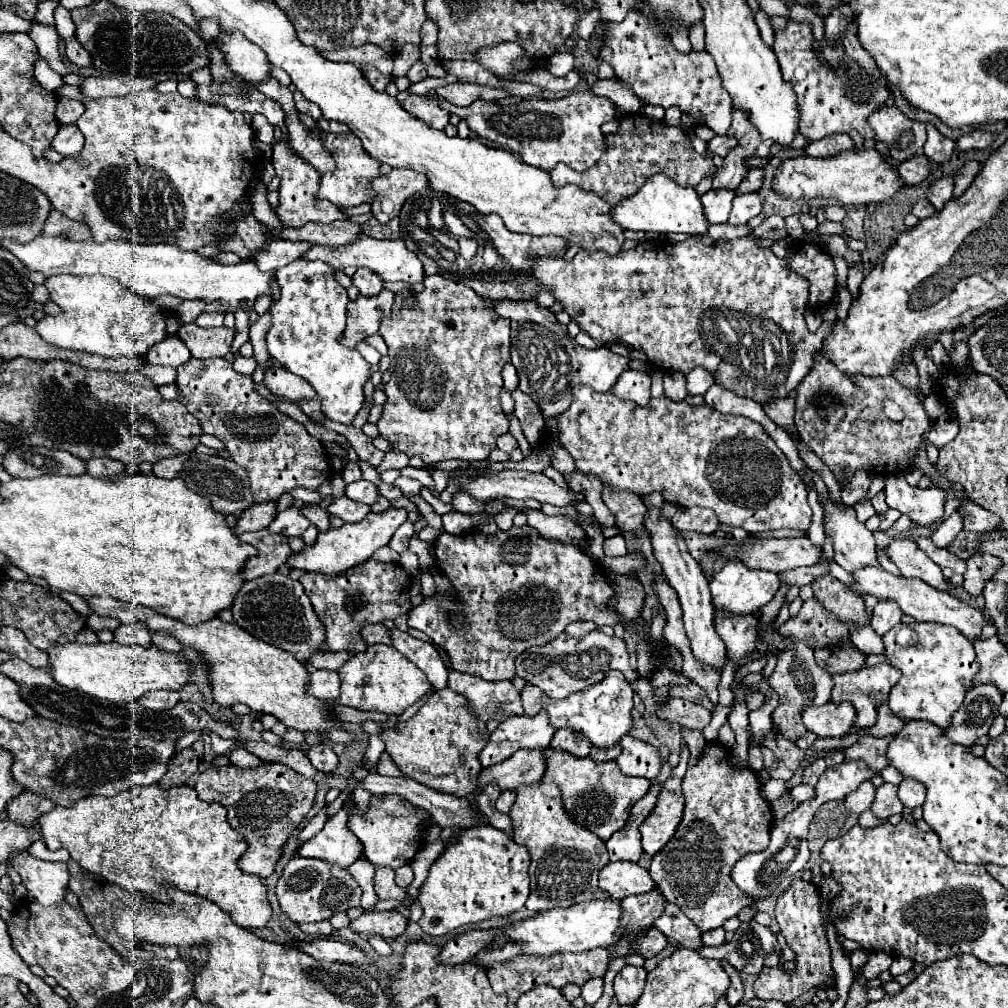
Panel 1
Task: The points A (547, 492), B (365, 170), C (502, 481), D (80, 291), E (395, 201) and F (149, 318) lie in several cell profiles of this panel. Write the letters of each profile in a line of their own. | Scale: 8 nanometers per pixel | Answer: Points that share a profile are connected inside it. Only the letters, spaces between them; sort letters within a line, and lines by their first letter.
A C
B
D F
E

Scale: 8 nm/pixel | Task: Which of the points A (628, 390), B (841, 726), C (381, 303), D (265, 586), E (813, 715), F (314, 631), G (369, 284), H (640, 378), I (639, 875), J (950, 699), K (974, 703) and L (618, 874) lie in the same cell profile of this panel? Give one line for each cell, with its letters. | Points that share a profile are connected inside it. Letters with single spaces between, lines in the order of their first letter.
A H
B E
C
D F
G
I L
J
K

